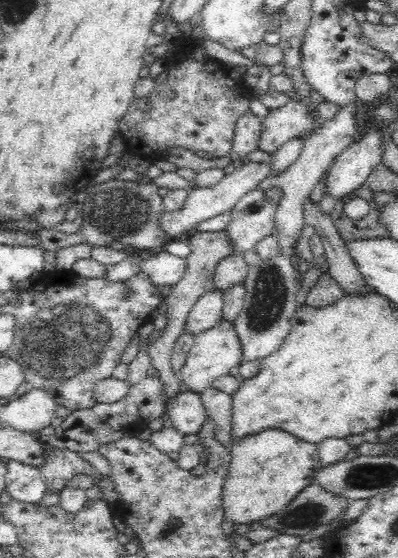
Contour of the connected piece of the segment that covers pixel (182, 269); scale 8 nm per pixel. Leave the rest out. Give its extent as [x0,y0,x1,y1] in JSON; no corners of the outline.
[139,251,187,290]

